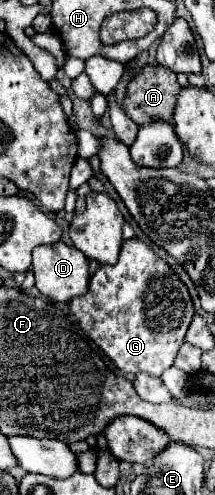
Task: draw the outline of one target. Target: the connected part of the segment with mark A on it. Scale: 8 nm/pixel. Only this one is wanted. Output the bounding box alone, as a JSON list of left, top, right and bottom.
[122,66,180,126]

